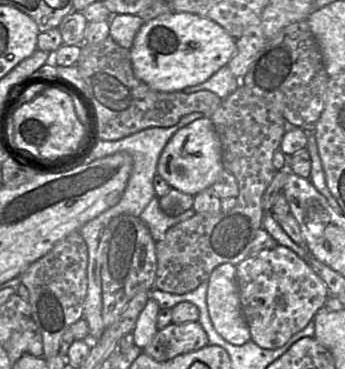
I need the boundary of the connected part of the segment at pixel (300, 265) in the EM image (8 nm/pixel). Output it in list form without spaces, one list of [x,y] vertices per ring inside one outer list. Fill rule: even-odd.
[[[280,244],[250,255],[237,264],[236,279],[251,341],[265,349],[276,349],[286,344],[314,319],[329,297],[325,283],[308,263]]]

